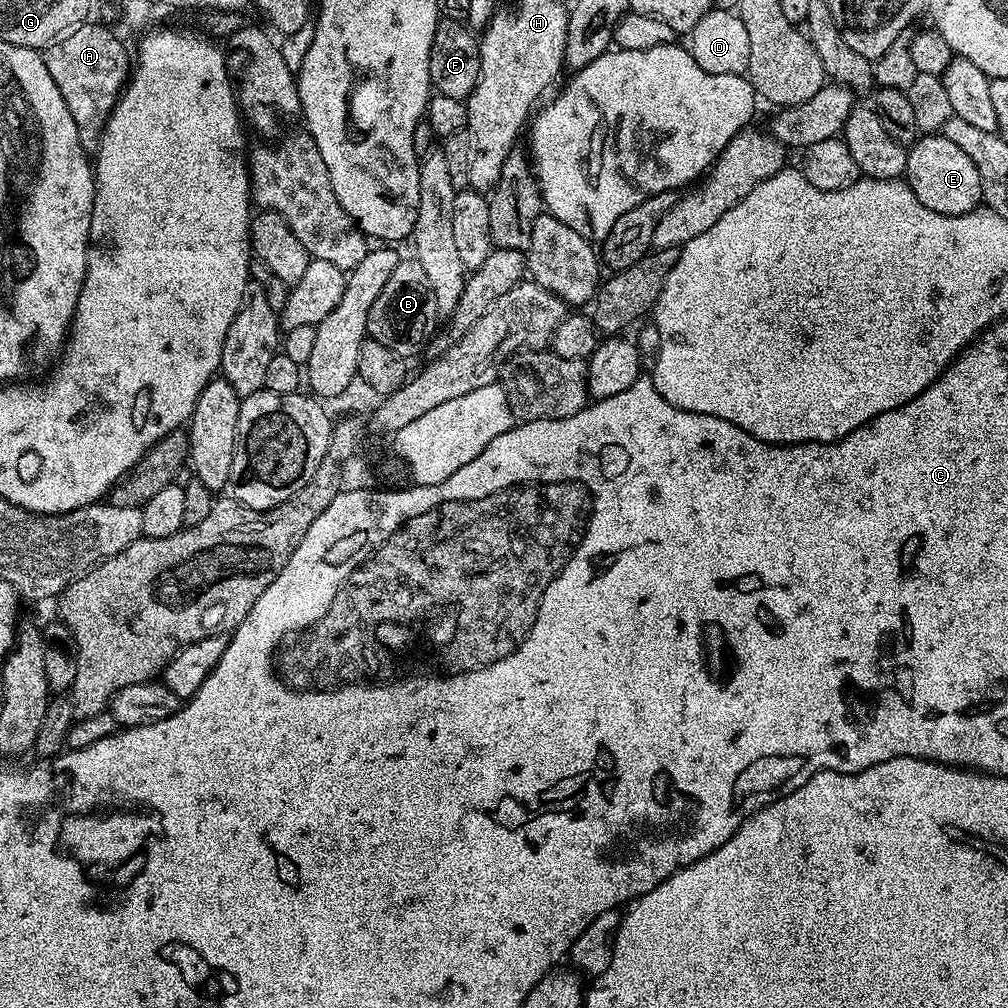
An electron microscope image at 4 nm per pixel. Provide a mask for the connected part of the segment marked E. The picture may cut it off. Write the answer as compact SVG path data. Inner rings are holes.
M924 134L908 148L906 182L910 190L930 210L938 214L966 214L981 207L983 201L982 181L978 169L969 155L950 142L943 134Z

